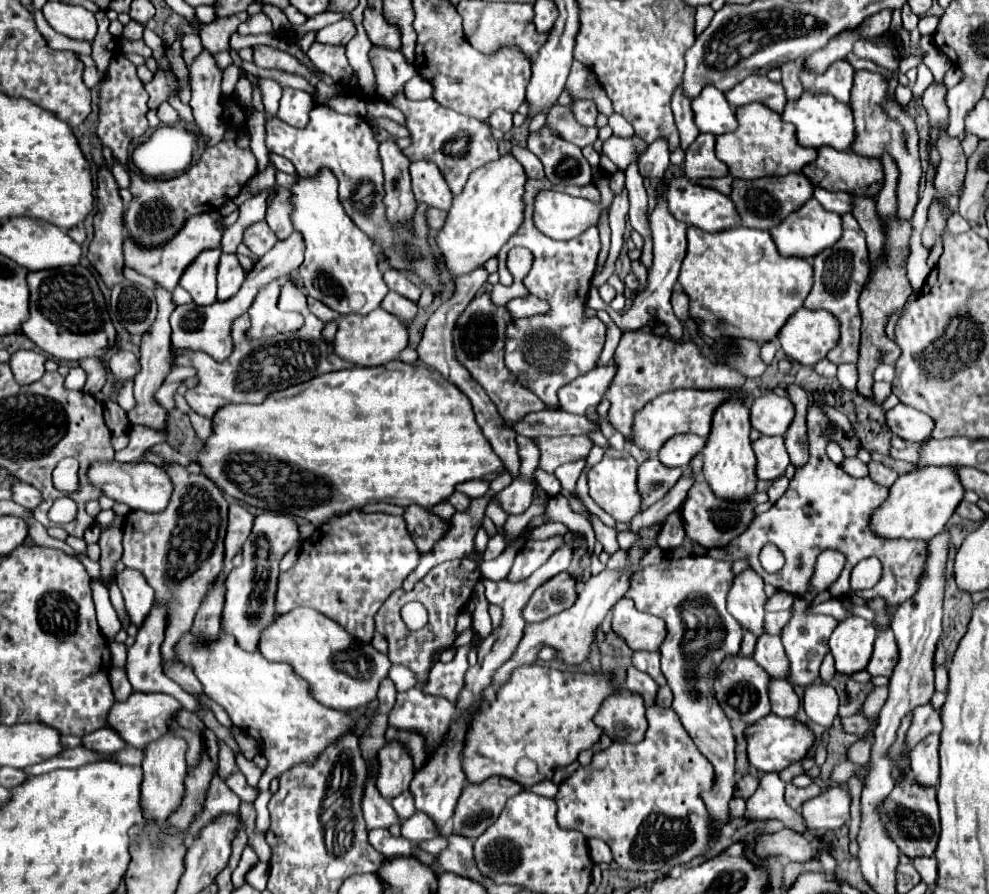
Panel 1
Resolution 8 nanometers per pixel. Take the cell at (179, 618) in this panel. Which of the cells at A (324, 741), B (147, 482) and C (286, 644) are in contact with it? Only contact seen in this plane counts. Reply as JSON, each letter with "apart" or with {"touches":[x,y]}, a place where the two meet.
{"A":{"touches":[177,642]},"B":{"touches":[166,505]},"C":"apart"}

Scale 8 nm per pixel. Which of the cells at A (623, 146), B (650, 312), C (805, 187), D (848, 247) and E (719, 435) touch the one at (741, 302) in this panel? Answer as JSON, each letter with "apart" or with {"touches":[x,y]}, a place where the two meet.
{"A":"apart","B":{"touches":[683,258]},"C":{"touches":[754,228]},"D":{"touches":[812,283]},"E":"apart"}

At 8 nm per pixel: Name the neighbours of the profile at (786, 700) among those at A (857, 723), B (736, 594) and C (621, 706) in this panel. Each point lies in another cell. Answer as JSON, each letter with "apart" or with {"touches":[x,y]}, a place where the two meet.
{"A":"apart","B":"apart","C":"apart"}

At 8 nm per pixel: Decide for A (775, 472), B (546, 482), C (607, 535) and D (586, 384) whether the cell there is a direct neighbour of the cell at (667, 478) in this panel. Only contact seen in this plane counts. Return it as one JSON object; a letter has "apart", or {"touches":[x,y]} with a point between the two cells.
{"A":"apart","B":"apart","C":"apart","D":"apart"}

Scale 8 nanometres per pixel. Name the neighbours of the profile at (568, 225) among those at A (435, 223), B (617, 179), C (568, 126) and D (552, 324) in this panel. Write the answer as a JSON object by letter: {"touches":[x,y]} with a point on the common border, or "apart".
{"A":"apart","B":{"touches":[609,186]},"C":"apart","D":{"touches":[569,195]}}

